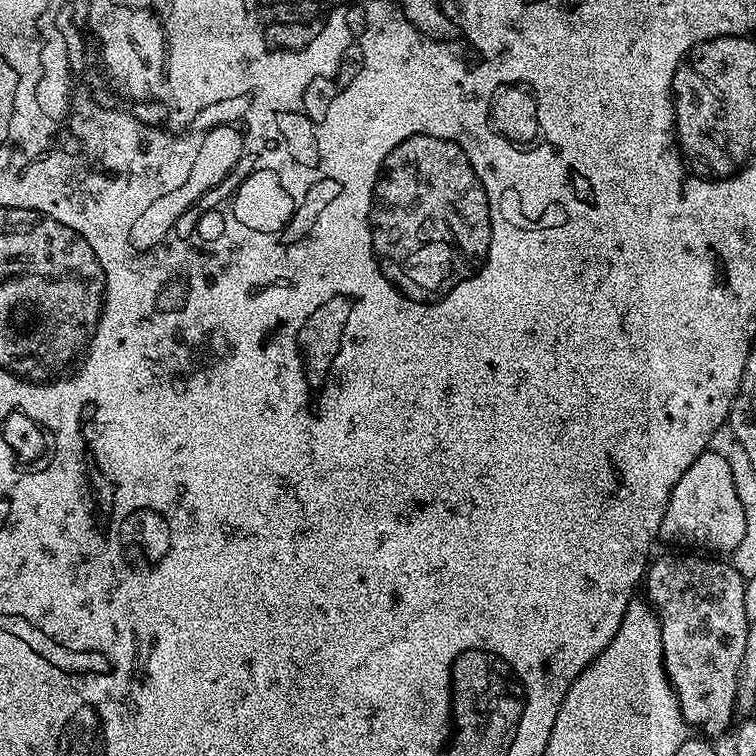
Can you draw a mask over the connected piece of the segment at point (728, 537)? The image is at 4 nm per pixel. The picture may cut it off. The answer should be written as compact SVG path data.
M706 450L678 478L674 490L670 494L670 502L666 506L666 514L662 518L659 539L669 540L672 544L689 544L689 549L703 550L708 554L730 554L742 542L744 537L744 507L742 498L738 498L738 490L734 486L734 474L730 470L730 462L723 451Z

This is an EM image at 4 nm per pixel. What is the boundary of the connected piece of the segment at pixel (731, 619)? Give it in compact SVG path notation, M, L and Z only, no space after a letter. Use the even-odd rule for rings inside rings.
M688 554L692 556L660 556L649 563L646 569L646 588L648 584L647 603L652 605L653 612L660 622L660 641L664 651L664 672L668 676L668 683L671 684L676 700L680 704L680 713L684 716L684 723L693 729L701 728L703 735L708 738L720 736L724 731L727 733L733 727L732 715L737 715L736 691L738 690L738 678L742 666L742 654L746 651L746 634L748 633L749 621L746 618L746 598L744 597L745 577L738 574L738 570L731 562L722 561L720 558L709 558L704 554Z

